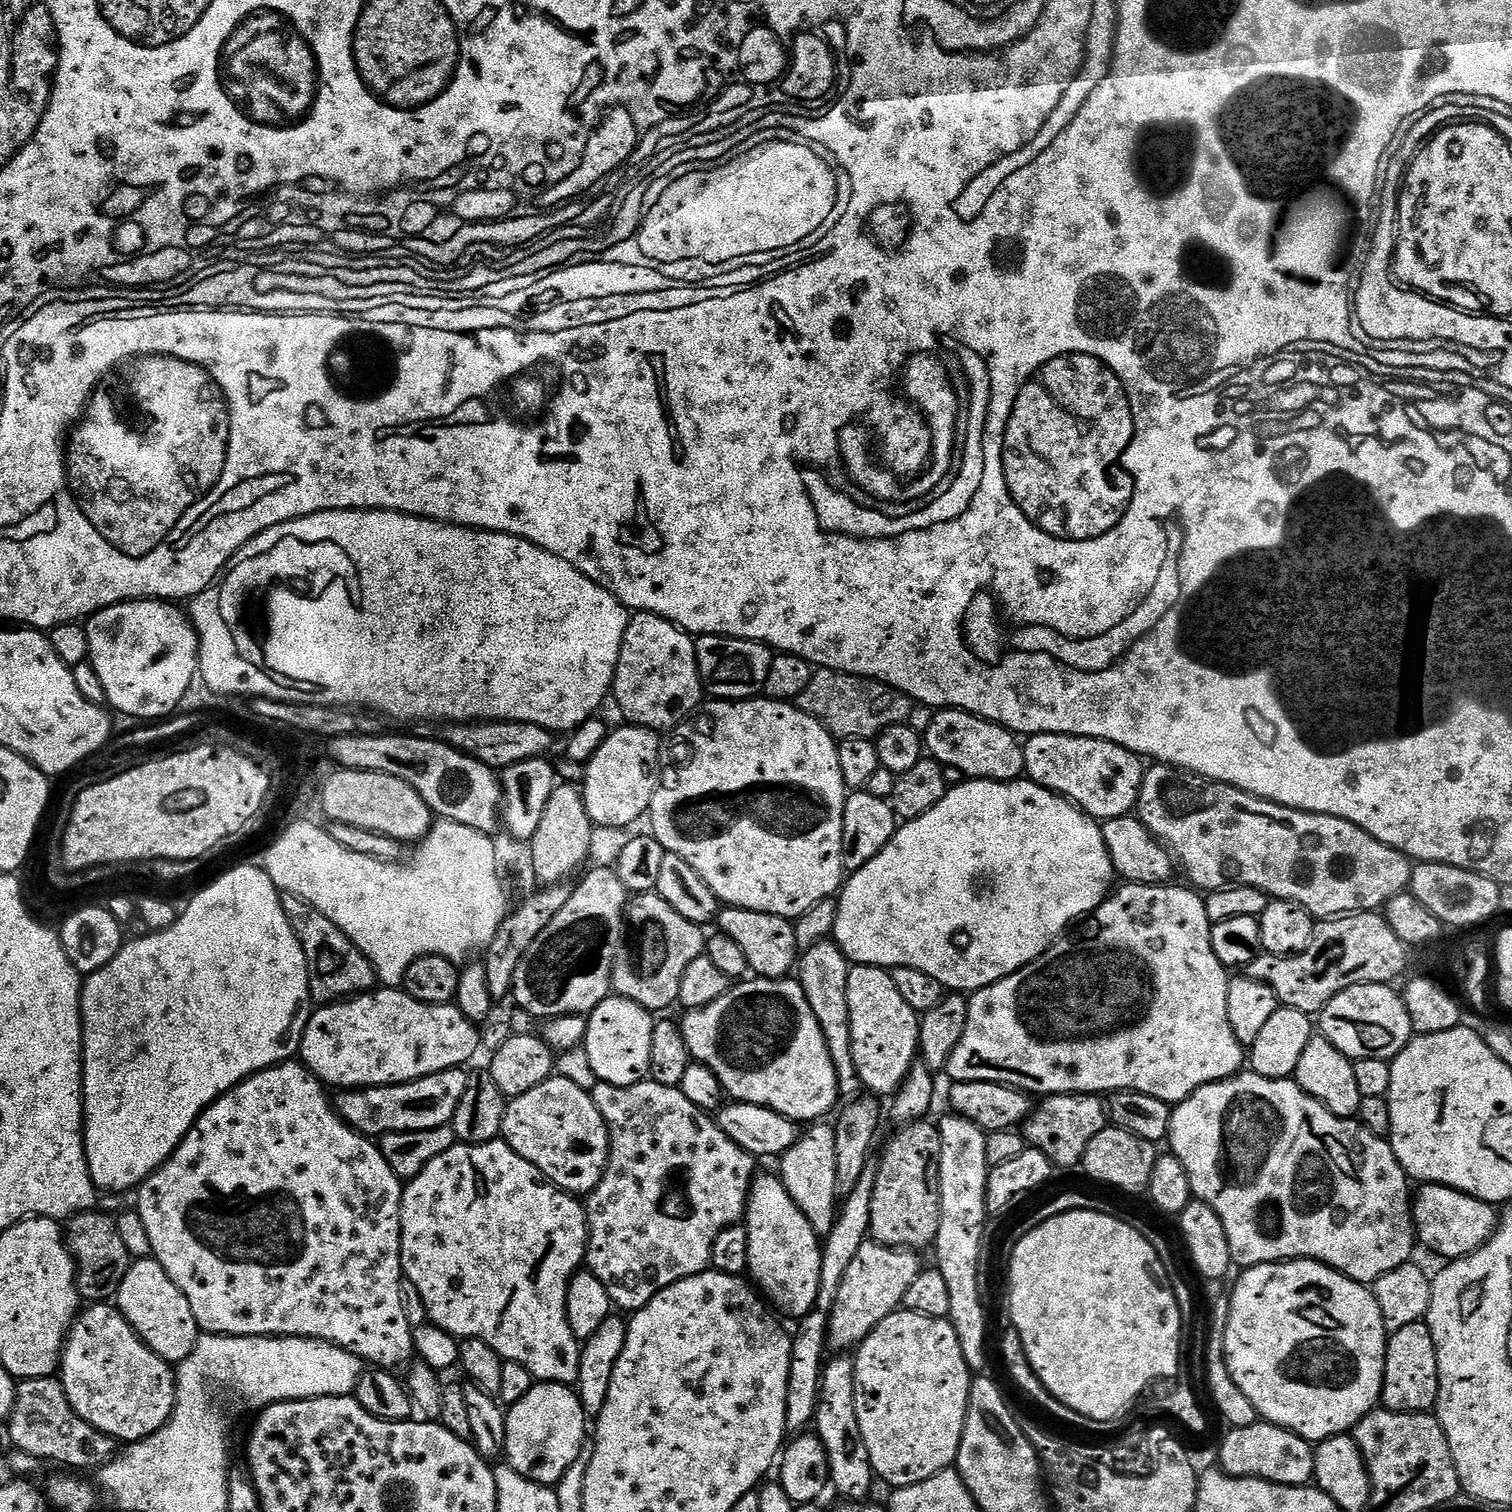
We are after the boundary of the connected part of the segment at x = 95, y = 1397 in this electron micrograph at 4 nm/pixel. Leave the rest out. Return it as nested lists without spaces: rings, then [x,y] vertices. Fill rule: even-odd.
[[[108,1302],[93,1303],[77,1315],[64,1342],[58,1379],[76,1413],[90,1422],[90,1426],[105,1432],[117,1442],[135,1442],[154,1434],[172,1417],[176,1405],[173,1365],[154,1354],[154,1350],[150,1350],[150,1346],[146,1346],[146,1342],[142,1342],[142,1338],[130,1326],[130,1322],[126,1322],[119,1308]]]

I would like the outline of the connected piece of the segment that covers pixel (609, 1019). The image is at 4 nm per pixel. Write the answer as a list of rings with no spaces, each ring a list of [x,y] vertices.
[[[608,995],[593,1012],[587,1013],[582,1028],[582,1049],[601,1084],[634,1086],[648,1076],[653,1013],[624,996]]]

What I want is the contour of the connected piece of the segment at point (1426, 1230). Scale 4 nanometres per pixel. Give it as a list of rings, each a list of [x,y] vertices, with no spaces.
[[[1420,1184],[1415,1189],[1412,1205],[1412,1219],[1416,1221],[1416,1235],[1419,1243],[1432,1252],[1445,1256],[1445,1261],[1459,1260],[1488,1243],[1498,1223],[1498,1212],[1493,1205],[1466,1195],[1441,1184]]]

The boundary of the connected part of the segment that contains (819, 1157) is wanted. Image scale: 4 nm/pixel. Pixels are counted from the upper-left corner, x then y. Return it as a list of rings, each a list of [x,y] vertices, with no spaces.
[[[816,1122],[799,1133],[783,1156],[779,1157],[778,1175],[786,1186],[790,1198],[806,1214],[806,1222],[814,1229],[817,1236],[826,1238],[832,1232],[838,1215],[838,1197],[836,1195],[836,1175],[834,1174],[834,1134],[835,1127],[828,1122]]]

